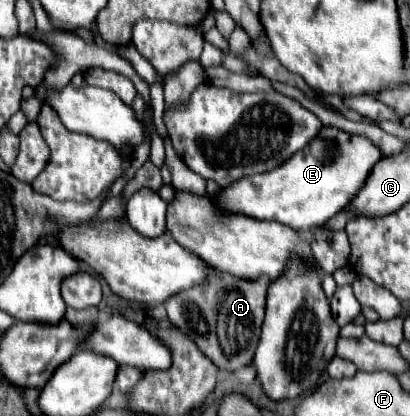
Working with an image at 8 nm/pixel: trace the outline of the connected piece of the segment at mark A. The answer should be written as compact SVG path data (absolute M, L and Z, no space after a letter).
M218 272L218 276L220 278L212 278L204 288L192 288L172 296L164 306L170 322L188 334L220 370L236 372L238 368L248 366L254 358L270 280L262 276L254 282L246 282L224 272Z

